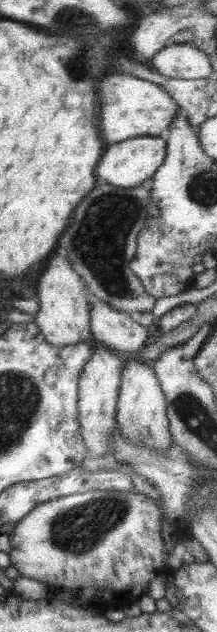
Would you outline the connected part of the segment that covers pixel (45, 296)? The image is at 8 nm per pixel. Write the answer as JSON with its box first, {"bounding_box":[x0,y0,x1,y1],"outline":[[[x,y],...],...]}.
{"bounding_box":[34,254,91,346],"outline":[[[56,254],[48,261],[43,276],[39,278],[37,286],[37,298],[39,299],[39,311],[34,316],[34,322],[39,328],[43,338],[53,346],[71,346],[81,342],[91,341],[90,295],[84,290],[84,282],[73,270],[73,266],[65,256]]]}

